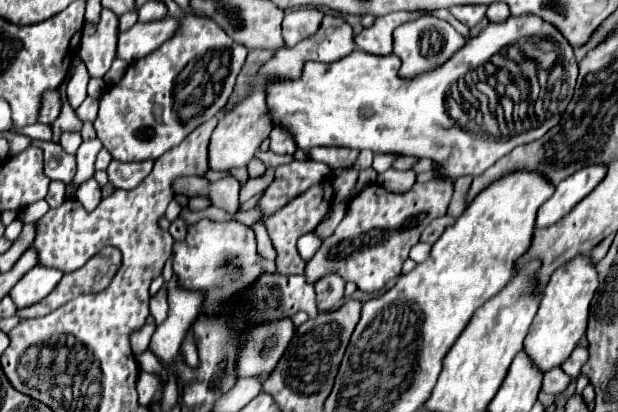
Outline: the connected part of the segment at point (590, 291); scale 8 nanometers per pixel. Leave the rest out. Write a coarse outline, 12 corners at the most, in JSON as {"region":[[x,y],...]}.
{"region":[[588,257],[556,269],[524,351],[540,373],[586,333],[598,287]]}

